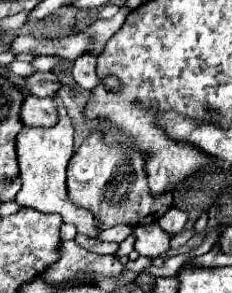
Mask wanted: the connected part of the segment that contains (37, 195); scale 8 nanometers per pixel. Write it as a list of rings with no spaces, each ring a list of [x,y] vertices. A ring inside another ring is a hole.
[[[51,96],[53,102],[57,102],[59,108],[59,122],[57,126],[49,130],[41,128],[23,128],[17,136],[17,158],[19,158],[19,178],[23,182],[23,188],[17,194],[17,202],[25,208],[33,208],[37,212],[55,212],[61,214],[63,222],[73,224],[79,234],[85,236],[97,236],[101,232],[97,220],[89,210],[83,210],[75,206],[67,196],[65,186],[65,170],[73,156],[73,126],[71,120],[63,108],[63,102],[59,96]]]

